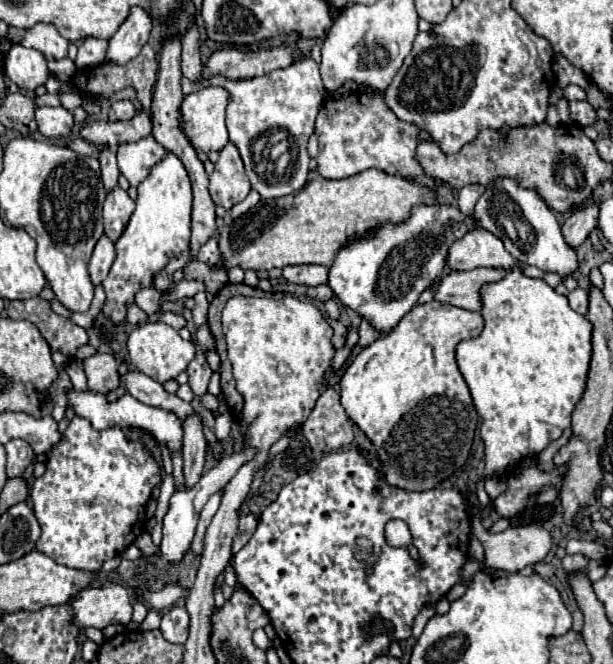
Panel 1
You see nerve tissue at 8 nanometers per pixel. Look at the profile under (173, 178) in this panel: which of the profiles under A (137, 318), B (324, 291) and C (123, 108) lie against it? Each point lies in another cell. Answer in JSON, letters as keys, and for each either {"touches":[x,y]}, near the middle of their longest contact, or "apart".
{"A":{"touches":[127,310]},"B":"apart","C":"apart"}

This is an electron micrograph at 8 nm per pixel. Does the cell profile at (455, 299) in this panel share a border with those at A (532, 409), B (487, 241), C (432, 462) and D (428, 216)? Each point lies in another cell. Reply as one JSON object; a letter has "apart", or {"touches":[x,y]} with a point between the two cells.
{"A":{"touches":[486,283]},"B":{"touches":[478,267]},"C":{"touches":[455,306]},"D":{"touches":[437,280]}}

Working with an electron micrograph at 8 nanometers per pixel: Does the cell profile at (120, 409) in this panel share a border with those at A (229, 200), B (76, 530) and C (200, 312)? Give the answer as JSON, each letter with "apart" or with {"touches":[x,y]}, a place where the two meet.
{"A":"apart","B":{"touches":[102,429]},"C":"apart"}

